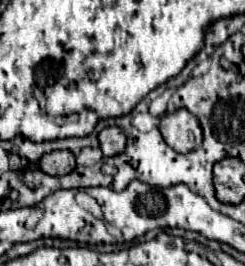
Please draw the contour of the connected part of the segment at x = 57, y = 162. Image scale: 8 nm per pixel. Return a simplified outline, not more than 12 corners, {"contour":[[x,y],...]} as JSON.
{"contour":[[52,151],[40,159],[48,175],[68,175],[76,167],[70,151]]}

